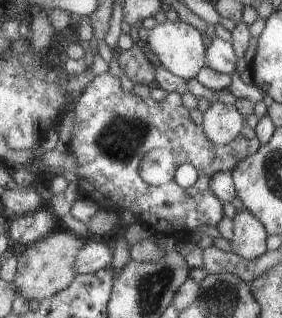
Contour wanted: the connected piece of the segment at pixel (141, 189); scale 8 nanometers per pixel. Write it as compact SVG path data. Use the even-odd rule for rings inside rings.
M103 71L100 75L92 77L91 83L80 93L76 103L71 109L73 120L73 133L70 141L70 153L77 158L77 174L79 189L89 200L98 205L99 209L114 211L116 213L131 212L143 223L152 234L164 236L176 236L177 239L186 239L187 234L193 233L196 227L208 222L215 226L218 221L224 219L224 203L212 190L212 181L223 172L232 171L240 161L257 153L261 142L258 140L255 129L248 125L244 127L240 136L226 146L217 145L207 137L205 128L190 121L190 111L182 105L182 95L177 92L167 93L163 101L154 101L150 97L140 97L132 93L126 93L119 77L112 75L110 71ZM168 148L174 151L177 159L175 165L191 164L198 172L198 179L191 187L184 189L176 181L168 185L154 186L147 183L141 175L141 166L144 157L153 150Z

